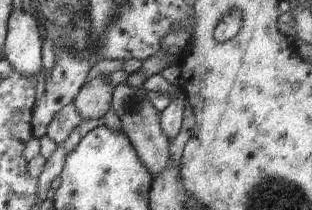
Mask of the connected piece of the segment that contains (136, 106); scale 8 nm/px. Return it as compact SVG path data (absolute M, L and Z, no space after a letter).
M121 83L113 88L113 101L111 108L121 120L123 133L130 139L134 150L137 152L143 165L151 172L153 178L164 170L167 162L170 161L169 143L167 136L161 129L159 112L150 103L144 87L133 87L128 83Z

